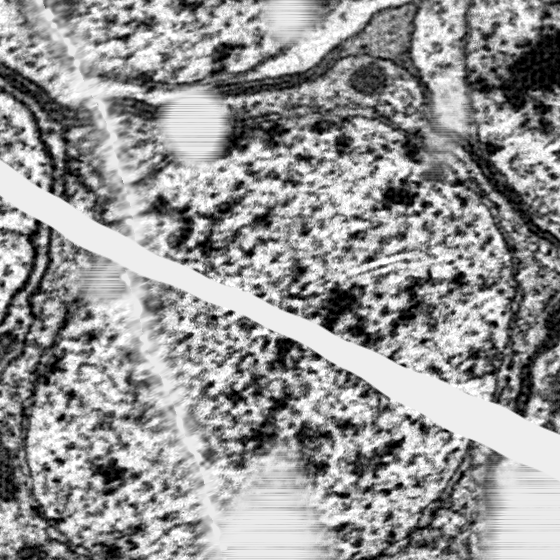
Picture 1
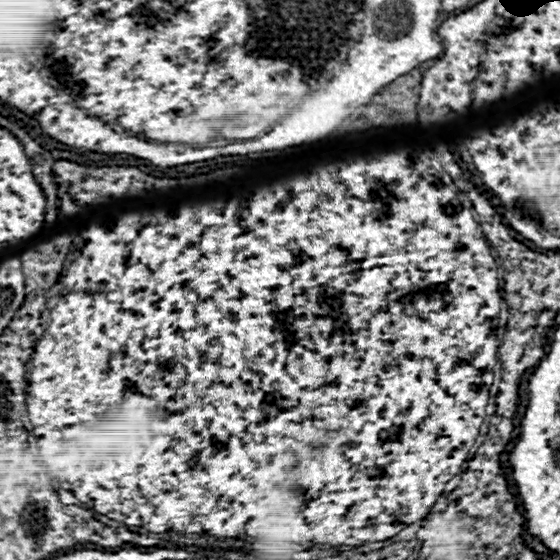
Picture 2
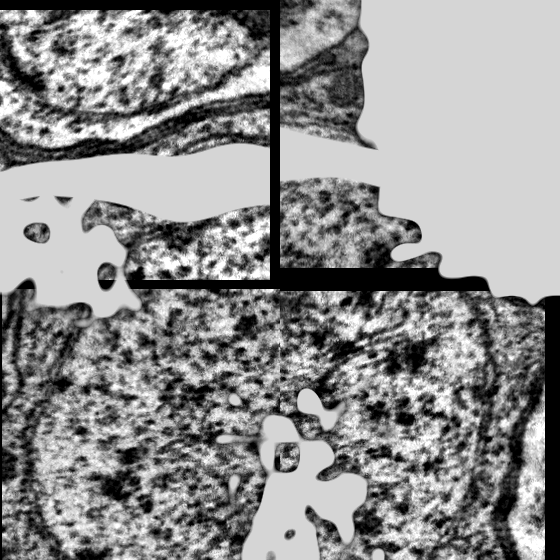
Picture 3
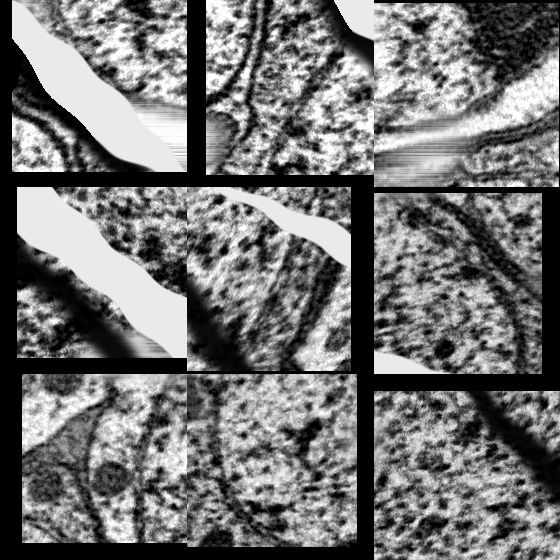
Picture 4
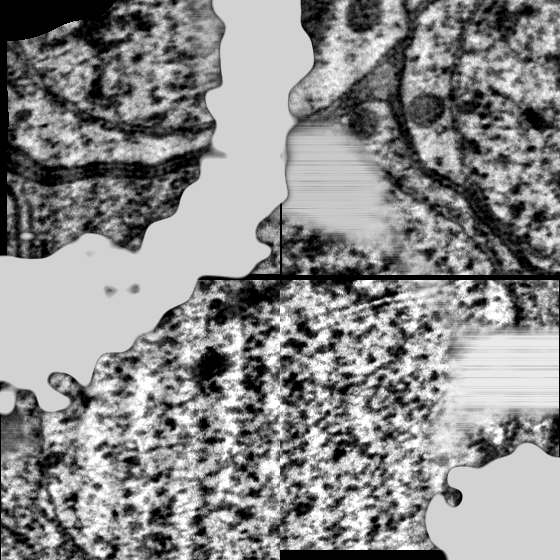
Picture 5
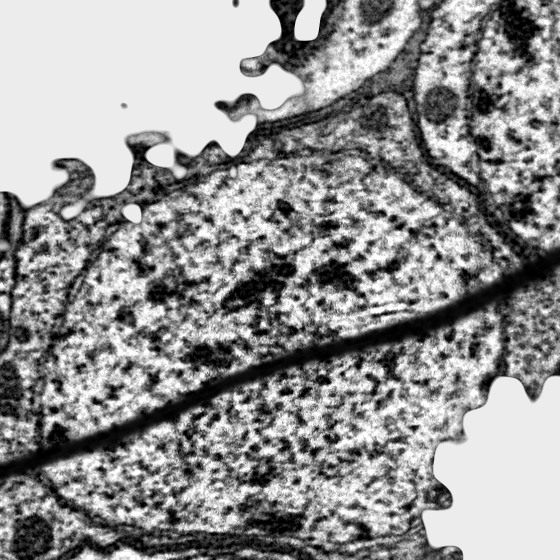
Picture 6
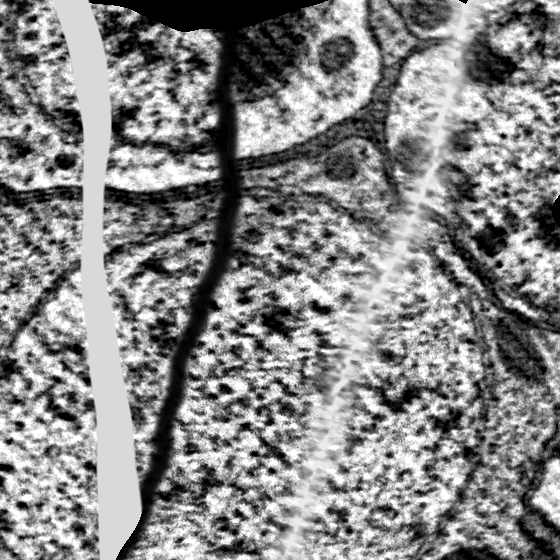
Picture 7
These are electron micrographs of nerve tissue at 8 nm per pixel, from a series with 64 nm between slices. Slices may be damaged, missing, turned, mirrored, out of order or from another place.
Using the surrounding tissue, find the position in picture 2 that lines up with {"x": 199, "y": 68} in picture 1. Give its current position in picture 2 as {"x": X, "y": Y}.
{"x": 203, "y": 133}

